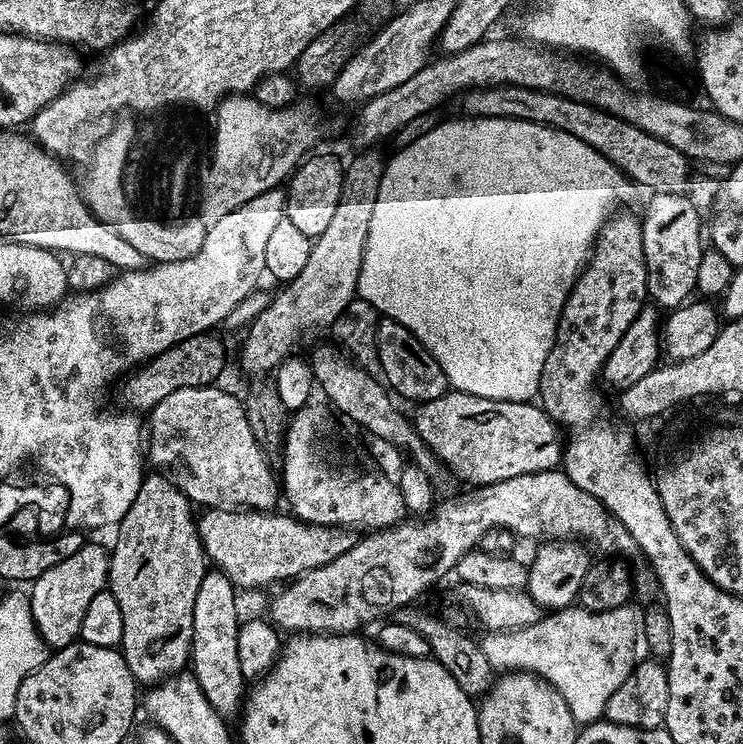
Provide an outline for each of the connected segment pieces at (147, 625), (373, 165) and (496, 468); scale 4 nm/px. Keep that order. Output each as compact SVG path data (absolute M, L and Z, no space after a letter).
M152 474L156 476L145 475L140 481L140 489L138 494L134 494L134 502L130 506L130 510L126 510L126 514L120 519L116 532L116 545L111 545L110 559L108 562L108 587L107 591L114 594L114 598L118 598L118 606L122 609L122 638L119 647L126 658L126 666L130 666L130 674L134 674L137 685L151 686L159 684L160 681L168 679L170 676L176 675L189 663L192 655L192 635L194 634L194 598L198 595L198 586L202 586L202 578L206 571L206 557L204 555L204 547L200 541L200 529L197 521L194 519L194 505L191 500L187 500L182 494L182 490L178 490L178 486L172 479L164 474Z
M364 150L356 155L352 161L347 161L342 178L342 198L338 198L338 206L326 230L315 237L306 266L297 277L283 285L284 292L269 299L264 311L266 318L253 320L243 333L240 368L249 378L264 378L275 373L276 367L297 351L300 339L307 332L315 328L331 329L346 306L358 296L358 278L366 238L370 234L370 218L374 218L374 202L378 202L386 160L376 150Z
M449 390L438 398L428 400L415 409L416 433L428 449L435 452L441 464L457 481L469 480L469 485L479 486L502 482L506 478L518 478L518 474L534 474L556 468L564 454L565 441L560 425L549 418L539 403L502 402L490 398L478 398L474 394Z

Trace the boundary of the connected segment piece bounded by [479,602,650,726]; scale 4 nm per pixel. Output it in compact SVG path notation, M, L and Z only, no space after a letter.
M629 602L617 609L605 612L591 612L581 607L573 606L549 611L534 626L522 626L517 632L485 631L479 637L482 654L490 661L493 670L505 672L532 672L541 676L562 698L566 698L566 706L570 706L570 714L576 719L577 725L595 724L604 716L606 702L610 702L610 694L630 678L630 674L642 661L649 659L645 631L643 629L644 613L635 608L635 603Z

